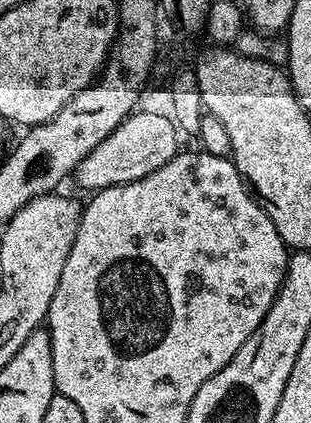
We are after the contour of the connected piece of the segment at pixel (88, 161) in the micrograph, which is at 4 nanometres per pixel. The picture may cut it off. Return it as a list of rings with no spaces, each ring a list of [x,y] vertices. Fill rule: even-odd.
[[[132,111],[109,136],[101,139],[101,143],[97,143],[97,147],[93,147],[81,159],[79,165],[76,165],[73,181],[75,179],[81,188],[98,191],[136,181],[157,171],[157,167],[165,167],[165,163],[169,163],[169,159],[173,159],[176,153],[180,152],[180,134],[174,120],[166,112],[139,112]]]

